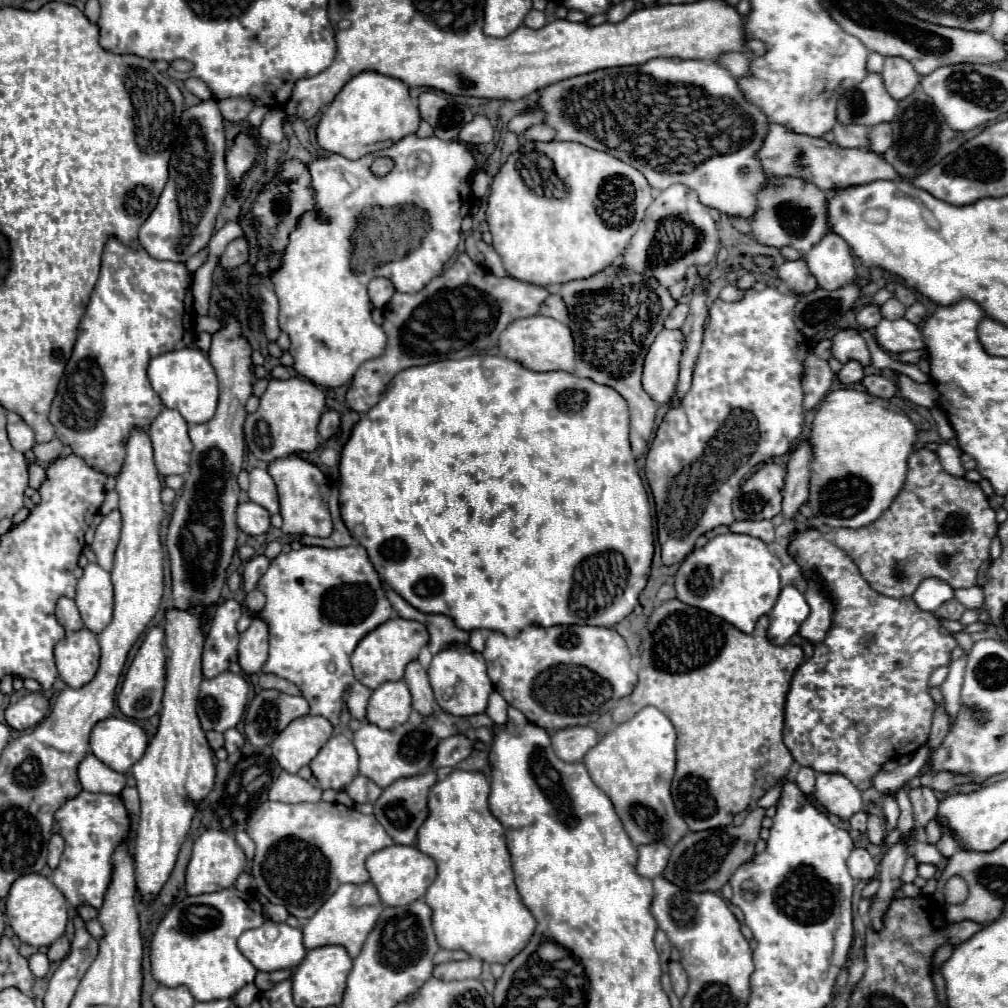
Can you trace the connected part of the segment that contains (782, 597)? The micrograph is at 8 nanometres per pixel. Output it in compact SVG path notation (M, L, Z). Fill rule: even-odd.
M785 586L777 598L777 604L769 612L769 640L773 644L787 644L799 626L809 616L809 604L795 586Z

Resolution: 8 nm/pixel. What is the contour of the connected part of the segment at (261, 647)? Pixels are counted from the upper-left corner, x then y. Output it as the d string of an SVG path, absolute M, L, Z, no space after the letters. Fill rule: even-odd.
M255 618L251 626L241 634L239 642L239 664L245 674L261 672L267 660L267 648L269 648L269 628L265 620Z

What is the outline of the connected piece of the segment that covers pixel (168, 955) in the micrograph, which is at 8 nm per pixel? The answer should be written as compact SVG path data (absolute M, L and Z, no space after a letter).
M225 888L213 894L187 896L167 912L153 934L153 978L167 988L187 986L197 1002L233 998L245 984L251 984L257 974L257 968L237 948L237 938L263 922L263 906L253 892Z

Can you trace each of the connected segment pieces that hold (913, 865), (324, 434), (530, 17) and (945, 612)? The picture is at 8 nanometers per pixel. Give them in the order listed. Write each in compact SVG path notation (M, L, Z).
M911 850L907 854L907 860L905 860L905 868L903 868L903 874L901 874L901 882L907 884L907 882L913 882L917 878L917 860L913 858Z
M327 410L321 416L321 422L319 422L319 434L321 434L321 438L329 440L337 432L337 428L339 428L339 414Z
M531 10L527 16L525 16L525 22L523 22L527 28L541 28L545 24L545 14L539 12L539 10Z
M953 598L953 600L947 600L947 602L945 602L943 606L939 606L939 610L937 610L937 614L943 616L945 620L959 620L963 612L965 612L965 606L959 604L955 598Z

